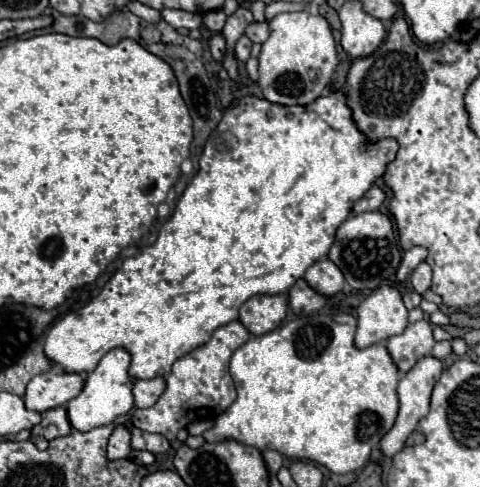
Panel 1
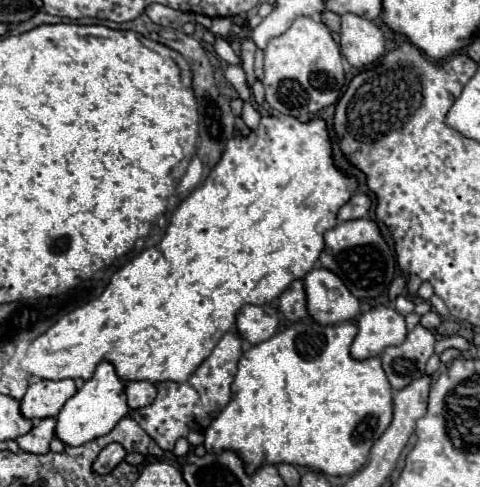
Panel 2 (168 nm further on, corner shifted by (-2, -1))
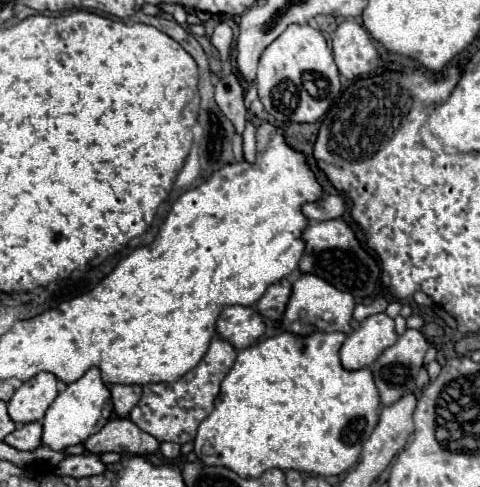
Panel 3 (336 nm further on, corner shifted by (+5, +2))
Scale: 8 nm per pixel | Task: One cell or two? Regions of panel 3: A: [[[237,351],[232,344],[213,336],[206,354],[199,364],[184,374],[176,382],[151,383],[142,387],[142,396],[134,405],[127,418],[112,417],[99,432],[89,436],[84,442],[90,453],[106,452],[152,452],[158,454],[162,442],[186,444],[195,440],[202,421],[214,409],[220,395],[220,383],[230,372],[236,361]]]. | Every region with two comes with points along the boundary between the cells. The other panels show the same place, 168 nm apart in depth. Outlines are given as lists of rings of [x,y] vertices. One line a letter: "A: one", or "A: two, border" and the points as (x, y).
A: two, border (127, 418), (144, 431), (153, 435), (160, 443)

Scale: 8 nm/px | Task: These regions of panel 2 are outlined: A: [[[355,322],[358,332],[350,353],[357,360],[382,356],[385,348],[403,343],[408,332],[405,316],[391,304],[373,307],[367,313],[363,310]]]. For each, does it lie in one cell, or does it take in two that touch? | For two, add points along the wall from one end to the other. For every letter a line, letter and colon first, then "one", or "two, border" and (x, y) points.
A: one

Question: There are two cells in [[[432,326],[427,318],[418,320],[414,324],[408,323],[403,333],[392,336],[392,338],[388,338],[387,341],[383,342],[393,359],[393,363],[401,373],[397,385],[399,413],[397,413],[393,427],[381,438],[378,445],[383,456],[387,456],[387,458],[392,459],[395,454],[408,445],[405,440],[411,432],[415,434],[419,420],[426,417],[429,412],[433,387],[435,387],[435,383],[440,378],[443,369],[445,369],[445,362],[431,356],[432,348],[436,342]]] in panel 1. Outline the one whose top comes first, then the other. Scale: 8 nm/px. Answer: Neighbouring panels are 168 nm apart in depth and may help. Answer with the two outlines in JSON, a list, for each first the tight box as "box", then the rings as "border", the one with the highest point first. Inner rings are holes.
[{"box":[383,318,436,374],"border":[[[427,318],[418,320],[414,324],[408,323],[403,333],[383,342],[399,373],[406,374],[419,359],[431,355],[436,342],[432,326]]]},{"box":[378,355,445,459],"border":[[[429,355],[419,359],[417,364],[415,364],[409,372],[400,375],[397,385],[399,413],[397,413],[397,418],[393,423],[393,427],[381,438],[378,445],[381,448],[383,456],[392,459],[395,454],[408,445],[408,442],[405,442],[407,436],[409,436],[411,432],[415,434],[419,420],[426,417],[426,414],[429,412],[433,387],[435,387],[435,383],[440,378],[445,366],[445,362]]]}]

